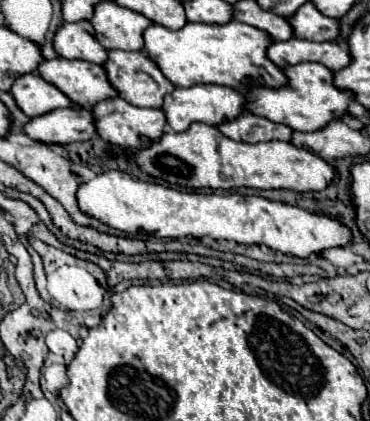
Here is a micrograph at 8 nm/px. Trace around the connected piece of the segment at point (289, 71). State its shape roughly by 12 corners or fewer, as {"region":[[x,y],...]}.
{"region":[[320,63],[284,69],[288,85],[250,91],[248,111],[294,131],[350,113],[354,93]]}

